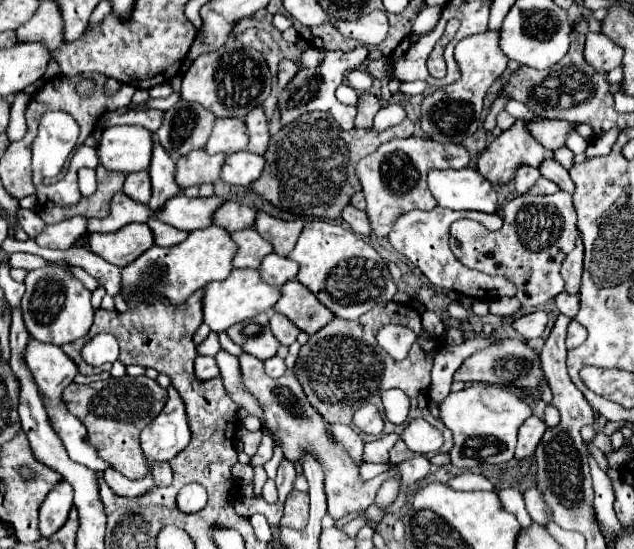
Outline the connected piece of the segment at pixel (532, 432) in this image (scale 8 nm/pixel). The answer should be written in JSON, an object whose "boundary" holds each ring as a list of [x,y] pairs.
{"boundary":[[[531,415],[531,417],[519,427],[519,443],[517,443],[515,457],[517,457],[517,459],[523,459],[523,457],[533,455],[533,451],[535,451],[535,447],[537,447],[537,443],[541,441],[541,437],[543,437],[545,431],[547,431],[547,425],[545,425],[539,417]]]}

